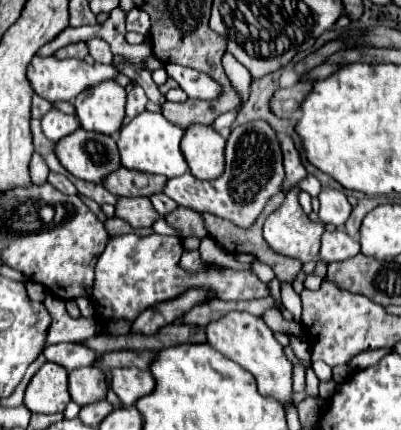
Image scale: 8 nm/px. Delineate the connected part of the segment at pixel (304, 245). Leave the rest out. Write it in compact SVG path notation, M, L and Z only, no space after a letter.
M292 188L286 194L284 204L268 216L268 220L264 224L264 238L270 246L274 246L276 252L290 256L290 258L296 258L302 264L306 264L306 262L316 260L316 256L320 252L320 240L322 240L322 234L326 232L326 228L322 222L314 222L308 218L308 214L304 214L304 210L298 202L298 194L300 194L300 188Z

